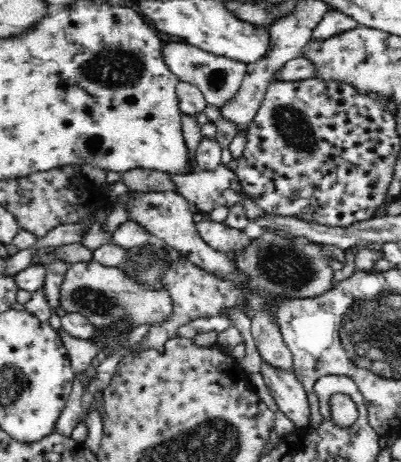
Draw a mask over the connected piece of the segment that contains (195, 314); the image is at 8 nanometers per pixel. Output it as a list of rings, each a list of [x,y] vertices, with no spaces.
[[[182,256],[176,259],[176,265],[168,273],[168,278],[170,313],[153,329],[151,327],[143,340],[137,343],[141,344],[142,349],[162,349],[167,341],[178,337],[178,327],[182,327],[182,325],[186,325],[186,323],[190,323],[192,320],[198,318],[208,319],[209,317],[214,317],[214,315],[220,315],[225,308],[231,306],[240,306],[243,309],[240,294],[236,292],[234,284],[222,281],[220,278],[200,270],[200,268],[190,264]]]

